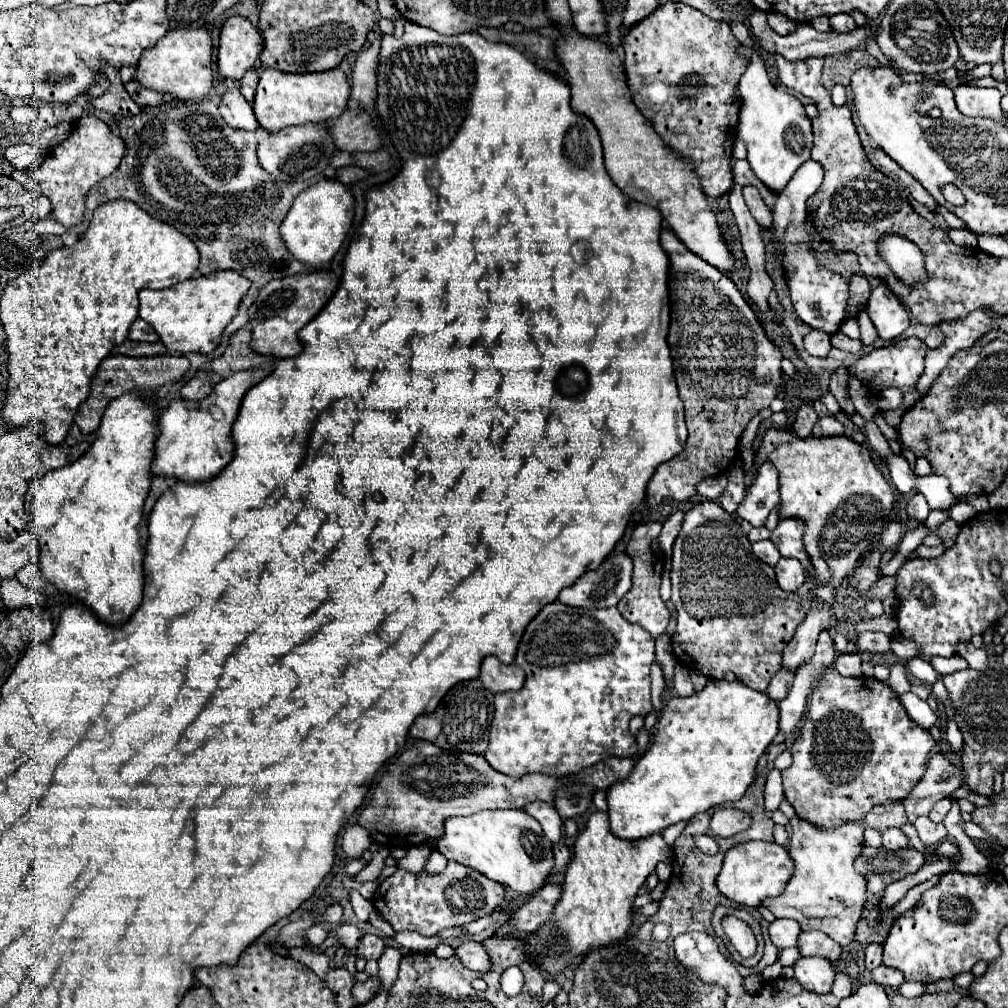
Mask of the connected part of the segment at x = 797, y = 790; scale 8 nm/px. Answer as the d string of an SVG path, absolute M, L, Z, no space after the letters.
M828 667L810 693L804 727L792 743L794 763L782 771L784 795L802 819L822 829L834 829L848 821L862 821L874 805L902 801L914 789L926 771L924 759L934 745L934 737L908 717L898 693L886 683L870 677L842 677L836 667Z

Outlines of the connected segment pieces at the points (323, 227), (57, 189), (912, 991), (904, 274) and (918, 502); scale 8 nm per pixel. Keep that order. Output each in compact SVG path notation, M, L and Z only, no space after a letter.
M322 179L298 195L290 213L282 223L282 241L288 251L300 261L314 269L322 269L340 249L346 239L354 217L352 191L338 179Z
M84 113L74 123L74 129L70 131L68 139L64 139L60 145L56 145L46 155L44 163L34 169L36 181L40 183L44 195L52 203L54 217L64 227L74 227L80 223L82 213L84 213L86 191L90 187L94 187L94 183L98 183L100 179L114 173L122 155L124 155L124 141L120 137L116 137L110 131L110 127L104 121L100 121L96 115Z
M905 981L899 988L899 993L905 997L918 997L925 992L925 985L918 982Z
M900 235L882 237L880 255L886 259L890 269L906 283L916 283L918 279L926 277L920 249Z
M916 493L916 495L908 501L906 511L908 511L908 515L910 515L910 517L916 517L920 523L924 523L924 519L926 519L926 517L928 517L928 513L930 513L928 503L926 503L926 499L922 499L922 495L920 495L920 493Z

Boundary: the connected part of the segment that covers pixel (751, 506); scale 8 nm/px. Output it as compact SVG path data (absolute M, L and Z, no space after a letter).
M764 463L758 471L758 477L752 485L748 485L748 493L738 507L738 515L752 523L752 527L764 527L772 509L780 503L778 493L778 471L772 463Z

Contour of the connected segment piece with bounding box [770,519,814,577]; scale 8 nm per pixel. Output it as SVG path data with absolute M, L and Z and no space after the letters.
M784 519L778 521L778 527L772 531L770 541L776 545L782 557L798 559L806 567L808 577L814 577L814 571L810 571L810 561L806 559L806 551L802 547L802 531L804 527L798 523L798 519Z

